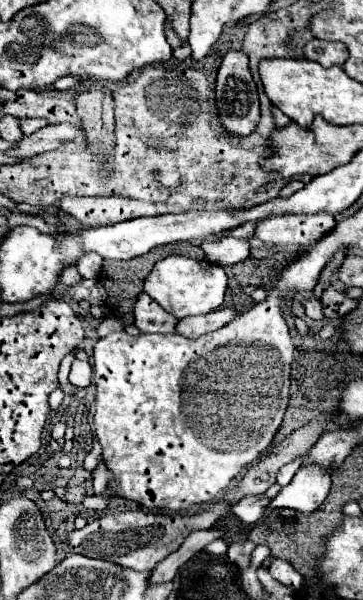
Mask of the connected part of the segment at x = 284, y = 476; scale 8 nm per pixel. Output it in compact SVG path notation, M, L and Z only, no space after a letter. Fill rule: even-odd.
M297 457L295 461L291 461L291 463L283 465L283 467L281 467L281 471L279 471L279 475L277 475L277 483L279 483L281 487L289 485L289 483L291 483L291 479L293 479L293 475L297 473L297 469L299 469L301 465L303 465L303 457Z

